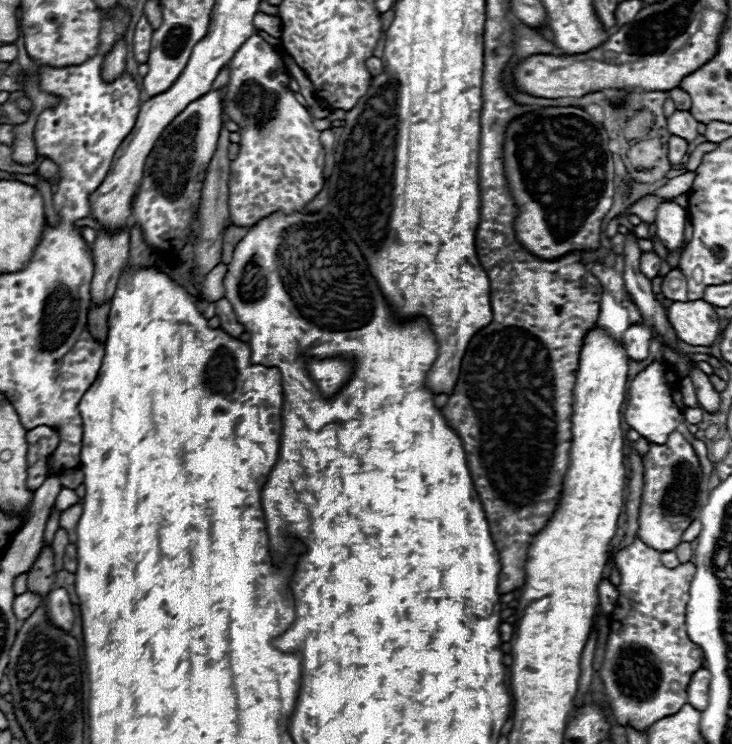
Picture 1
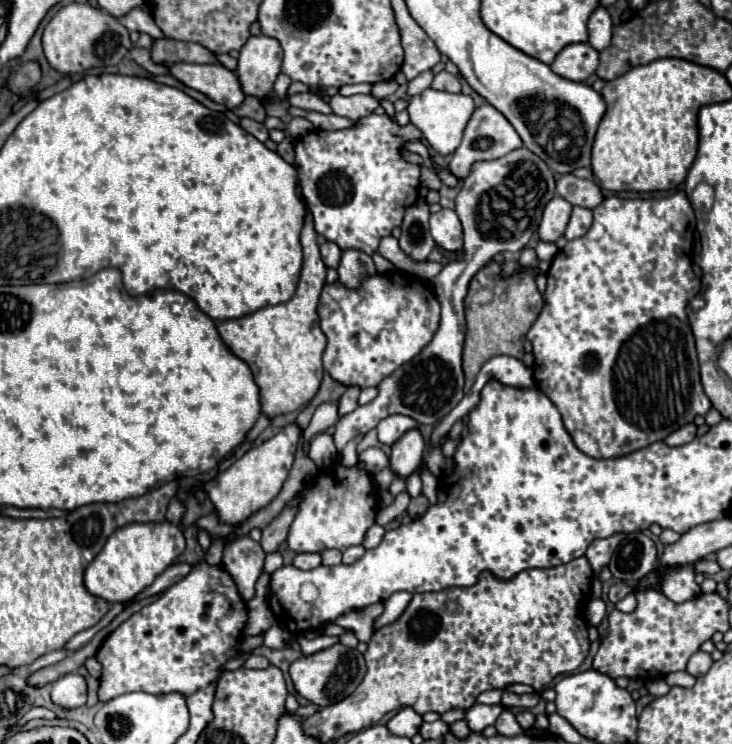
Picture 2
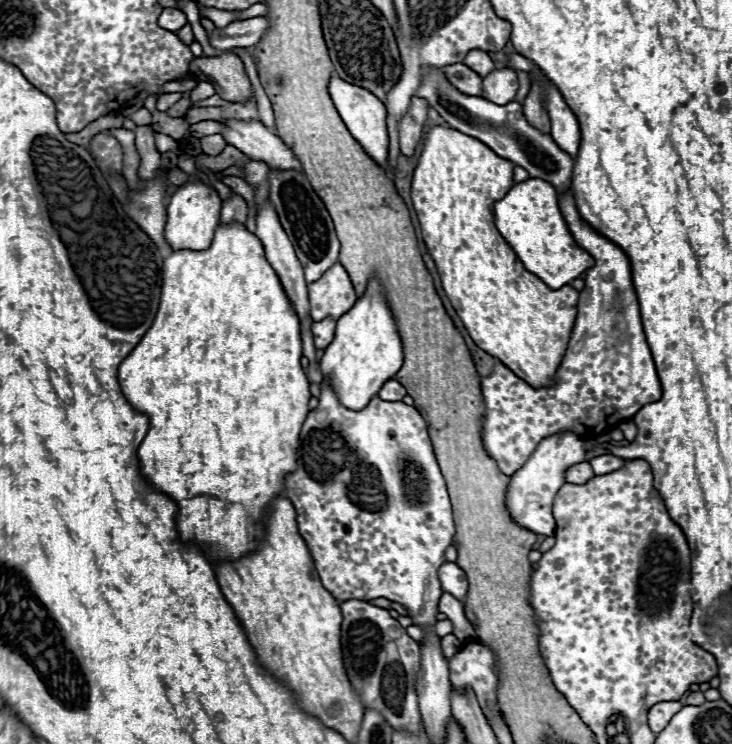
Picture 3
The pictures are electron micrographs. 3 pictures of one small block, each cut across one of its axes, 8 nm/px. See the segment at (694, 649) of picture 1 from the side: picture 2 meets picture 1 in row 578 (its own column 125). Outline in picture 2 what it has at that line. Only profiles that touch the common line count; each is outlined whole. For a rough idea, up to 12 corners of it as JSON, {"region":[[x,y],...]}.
{"region":[[208,562],[100,646],[98,700],[190,696],[240,654],[248,606]]}

